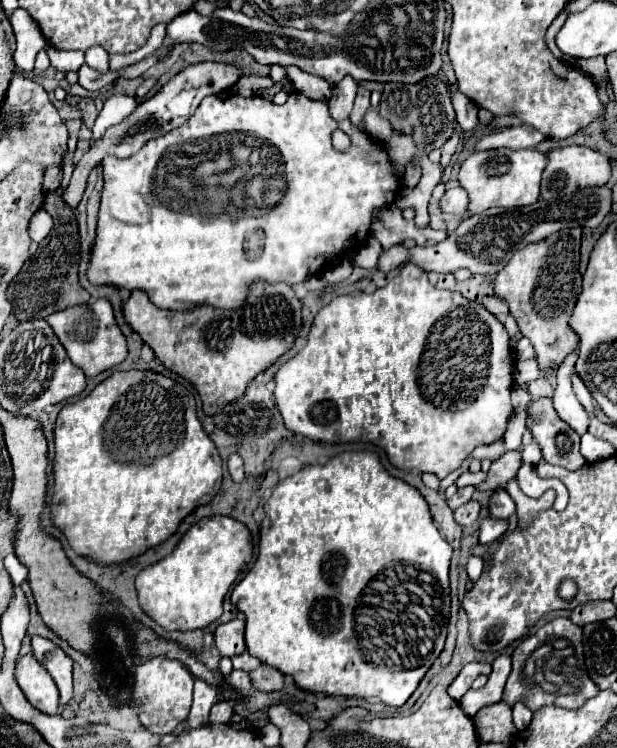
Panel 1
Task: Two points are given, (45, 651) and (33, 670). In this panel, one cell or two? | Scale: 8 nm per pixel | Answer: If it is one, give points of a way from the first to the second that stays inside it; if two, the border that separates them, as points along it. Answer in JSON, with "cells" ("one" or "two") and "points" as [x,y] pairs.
{"cells":"two","points":[[32,653],[36,660],[52,675],[54,682],[56,682],[59,690],[60,710]]}

